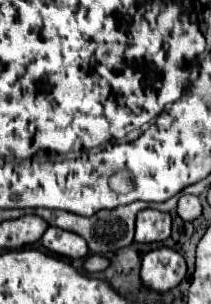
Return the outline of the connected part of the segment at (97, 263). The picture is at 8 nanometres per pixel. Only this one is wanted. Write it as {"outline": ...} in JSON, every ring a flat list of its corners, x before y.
{"outline":[[89,255,85,259,85,269,91,271,91,273,99,273,99,271,105,271,109,267,109,259,101,257,101,255]]}

